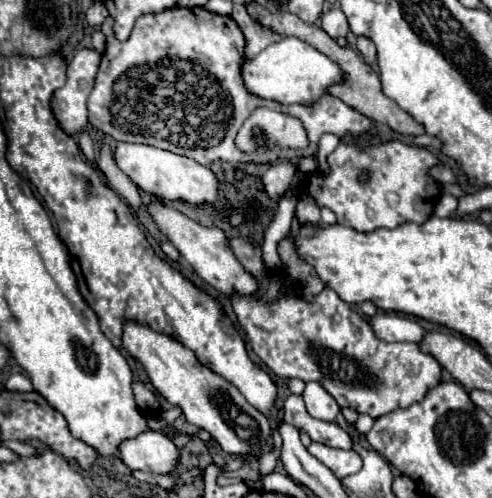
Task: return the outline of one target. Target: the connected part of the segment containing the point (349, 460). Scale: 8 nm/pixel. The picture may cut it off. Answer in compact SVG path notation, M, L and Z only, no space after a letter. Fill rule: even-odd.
M311 442L307 448L309 454L313 454L319 462L323 462L339 480L355 474L361 470L361 458L353 450L339 450L339 448L329 448L319 442Z

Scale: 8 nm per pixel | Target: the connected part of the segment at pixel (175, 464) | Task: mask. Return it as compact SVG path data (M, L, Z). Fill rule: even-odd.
M153 430L121 444L119 458L131 470L147 474L171 474L181 466L179 448L171 442L171 438Z

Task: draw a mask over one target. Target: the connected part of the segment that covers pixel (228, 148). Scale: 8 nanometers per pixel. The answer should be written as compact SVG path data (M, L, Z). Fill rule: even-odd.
M167 8L163 12L139 16L129 40L125 42L117 42L113 34L113 18L107 18L101 24L101 30L107 36L107 48L101 58L101 68L95 78L95 88L87 102L89 122L97 130L113 136L115 140L151 144L155 148L163 148L163 150L193 158L203 166L209 166L217 158L223 162L241 162L241 164L249 164L249 162L275 164L277 158L299 160L301 156L303 158L317 156L319 138L327 132L343 138L345 134L361 136L361 134L371 134L375 130L373 120L369 120L355 108L347 106L343 100L329 94L321 96L321 100L313 104L289 104L289 106L271 102L271 100L261 100L249 94L241 84L241 60L243 60L245 38L231 16L219 16L205 8ZM259 106L267 106L271 110L297 116L309 132L309 150L273 150L273 152L261 154L257 160L243 154L235 146L235 136L243 126L245 118Z

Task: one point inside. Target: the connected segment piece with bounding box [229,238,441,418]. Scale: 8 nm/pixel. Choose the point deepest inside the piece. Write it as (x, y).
(327, 341)

